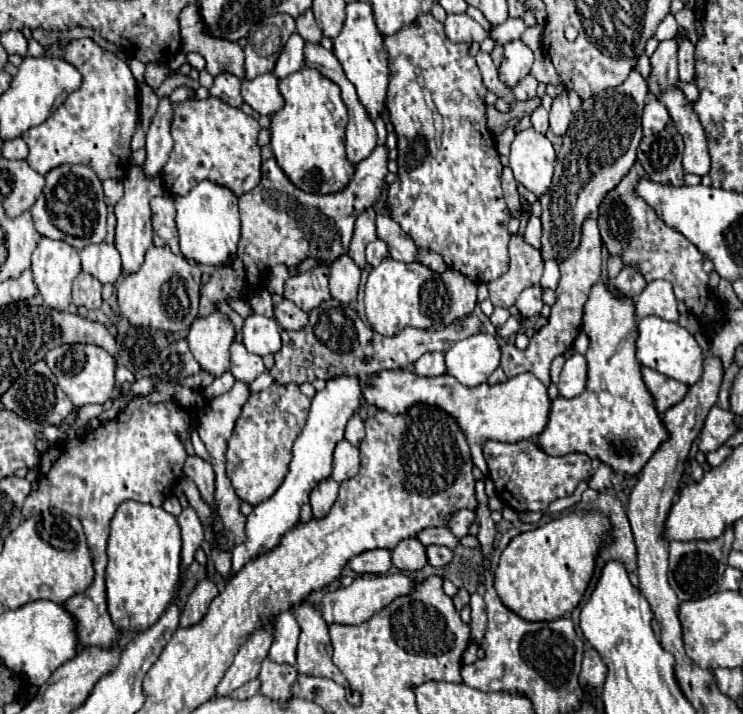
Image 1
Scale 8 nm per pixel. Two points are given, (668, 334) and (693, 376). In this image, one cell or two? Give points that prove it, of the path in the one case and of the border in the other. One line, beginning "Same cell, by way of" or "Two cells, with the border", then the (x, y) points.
Same cell, by way of (681, 356)

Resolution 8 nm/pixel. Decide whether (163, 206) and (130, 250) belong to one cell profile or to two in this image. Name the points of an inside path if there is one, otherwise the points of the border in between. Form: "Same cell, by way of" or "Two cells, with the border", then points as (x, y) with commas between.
Two cells, with the border (153, 244), (152, 211), (150, 204), (156, 196), (164, 195), (167, 193)

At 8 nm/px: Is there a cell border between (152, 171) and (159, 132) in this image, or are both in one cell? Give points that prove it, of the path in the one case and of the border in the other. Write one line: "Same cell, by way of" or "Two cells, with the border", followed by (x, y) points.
Same cell, by way of (162, 151)

